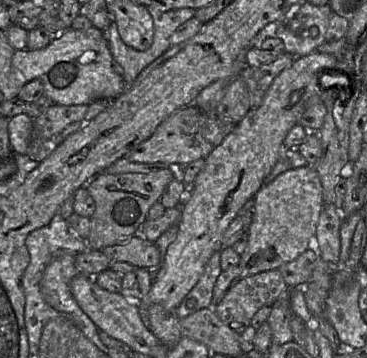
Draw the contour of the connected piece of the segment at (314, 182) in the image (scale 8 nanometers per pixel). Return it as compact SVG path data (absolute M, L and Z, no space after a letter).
M305 166L287 170L271 183L263 185L253 198L253 220L247 231L248 243L245 251L240 254L241 259L238 264L240 278L278 269L283 264L296 259L308 248L313 247L313 236L323 205L321 180L314 167Z

